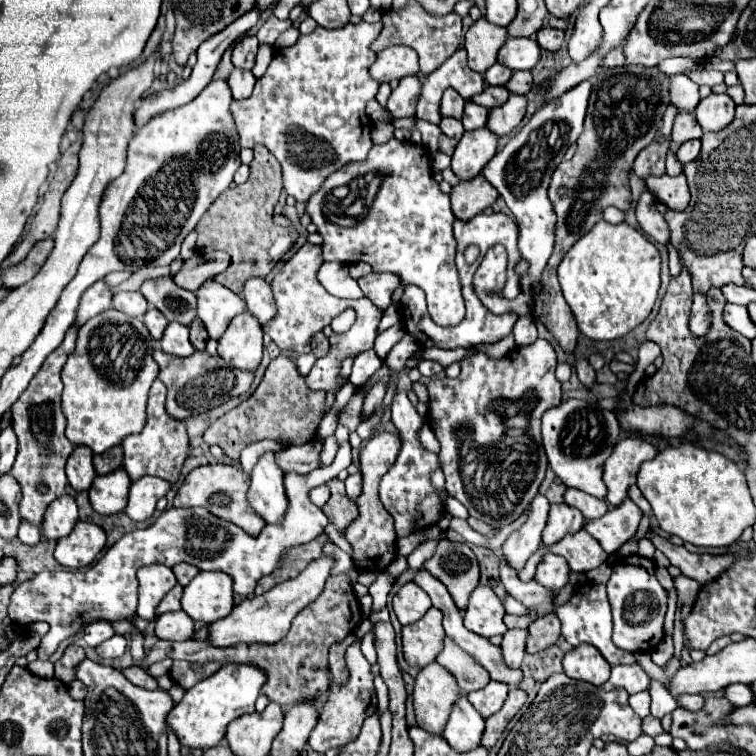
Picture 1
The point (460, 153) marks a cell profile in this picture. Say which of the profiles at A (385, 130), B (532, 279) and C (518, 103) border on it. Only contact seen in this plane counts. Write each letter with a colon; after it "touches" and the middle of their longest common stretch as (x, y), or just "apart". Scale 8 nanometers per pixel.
A: apart
B: touches (487, 162)
C: touches (492, 131)

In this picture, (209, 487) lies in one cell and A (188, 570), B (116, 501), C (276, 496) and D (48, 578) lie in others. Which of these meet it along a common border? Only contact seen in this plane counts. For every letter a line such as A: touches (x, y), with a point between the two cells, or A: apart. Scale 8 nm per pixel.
A: apart
B: apart
C: touches (250, 506)
D: touches (221, 518)

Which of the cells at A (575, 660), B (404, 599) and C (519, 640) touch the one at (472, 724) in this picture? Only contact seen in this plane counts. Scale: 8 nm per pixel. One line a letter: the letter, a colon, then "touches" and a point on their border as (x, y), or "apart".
A: apart
B: apart
C: apart

